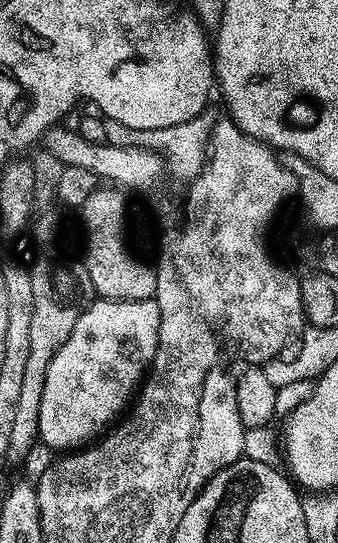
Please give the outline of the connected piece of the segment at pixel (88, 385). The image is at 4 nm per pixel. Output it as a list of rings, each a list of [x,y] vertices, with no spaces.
[[[97,298],[89,305],[82,317],[78,317],[74,333],[70,333],[62,349],[54,353],[50,369],[46,369],[42,409],[38,409],[39,442],[56,453],[91,444],[137,394],[156,355],[159,328],[160,310],[155,299],[114,301]]]

